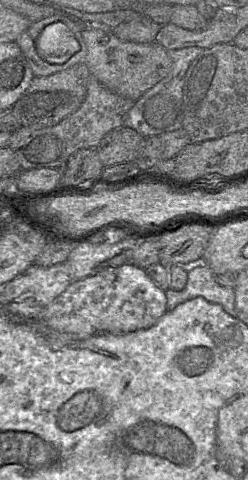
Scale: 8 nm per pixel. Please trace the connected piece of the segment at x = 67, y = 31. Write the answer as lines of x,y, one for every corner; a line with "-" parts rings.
57,21
48,24
39,33
36,50
49,63
64,63
79,50
79,42
71,28

